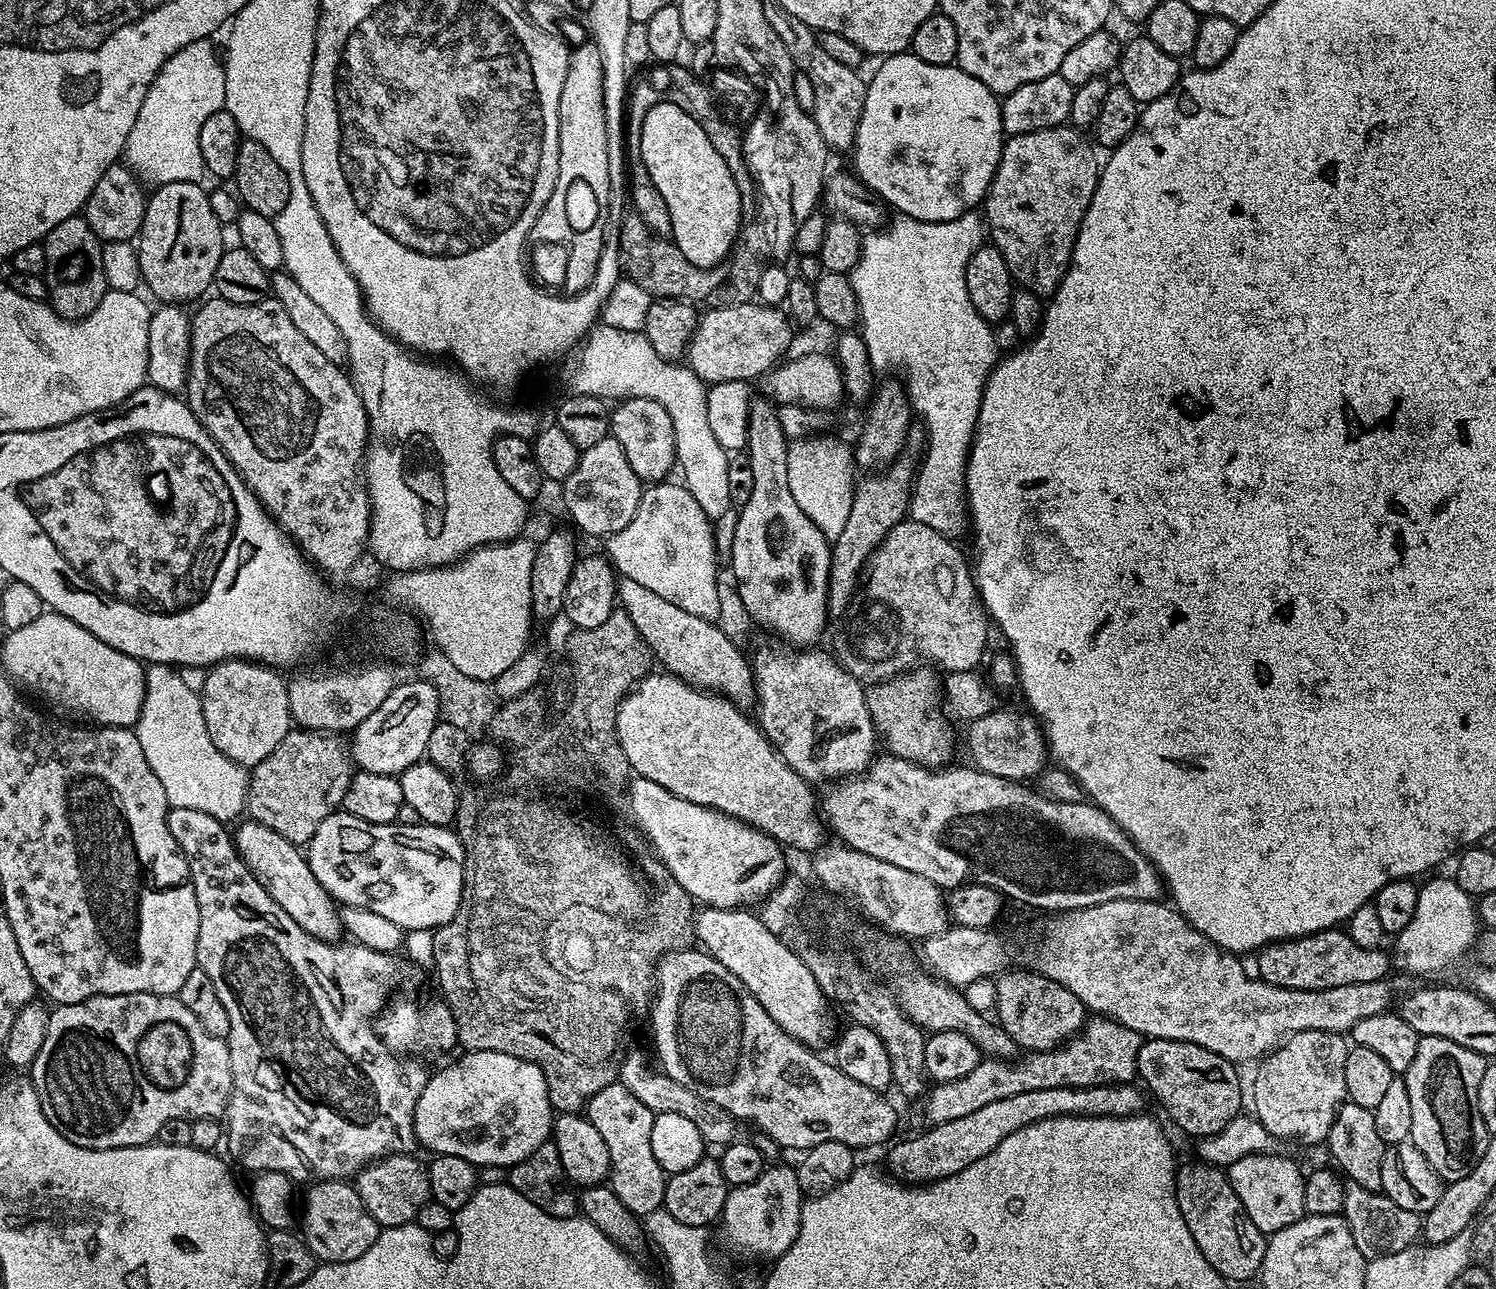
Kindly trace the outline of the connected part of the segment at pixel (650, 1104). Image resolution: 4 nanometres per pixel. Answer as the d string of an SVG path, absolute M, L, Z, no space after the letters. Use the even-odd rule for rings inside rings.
M626 1052L623 1053L618 1064L618 1083L626 1086L626 1090L630 1090L630 1094L634 1094L634 1098L638 1098L638 1102L642 1102L642 1106L646 1106L654 1113L682 1114L682 1118L686 1118L689 1122L694 1122L694 1126L698 1126L698 1134L702 1134L705 1145L727 1146L733 1143L734 1137L737 1135L735 1132L738 1124L732 1119L730 1113L722 1110L720 1106L714 1106L714 1102L706 1102L706 1098L702 1098L702 1094L694 1094L694 1090L682 1086L682 1082L674 1082L674 1078L670 1078L657 1067L650 1056L650 1061L648 1061L646 1053Z

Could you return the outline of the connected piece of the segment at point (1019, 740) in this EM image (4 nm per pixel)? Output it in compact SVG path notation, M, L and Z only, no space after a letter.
M993 710L982 718L967 721L964 748L972 759L969 760L971 767L1003 780L1028 782L1031 776L1032 779L1039 777L1050 760L1048 742L1036 717L1024 712Z

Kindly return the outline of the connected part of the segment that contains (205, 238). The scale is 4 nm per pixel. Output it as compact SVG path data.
M176 181L170 182L168 184L159 185L155 189L156 192L147 197L146 203L144 205L144 221L140 227L138 233L138 262L140 263L140 278L143 287L149 288L154 295L157 296L157 301L166 304L178 304L181 306L187 305L187 300L199 301L201 297L205 295L204 291L211 289L213 287L216 271L218 270L218 262L222 258L222 254L226 251L226 243L224 244L224 232L225 229L222 227L219 218L214 214L214 210L210 210L210 198L208 197L208 192L203 183L196 183L194 181Z

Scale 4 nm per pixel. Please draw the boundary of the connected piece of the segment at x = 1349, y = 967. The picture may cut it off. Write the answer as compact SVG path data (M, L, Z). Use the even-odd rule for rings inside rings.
M1339 927L1327 928L1324 932L1315 932L1297 940L1279 940L1277 944L1268 944L1260 949L1256 956L1258 977L1270 986L1280 986L1290 990L1326 990L1334 986L1350 986L1354 982L1374 982L1383 980L1390 972L1390 956L1380 948L1362 948L1355 944L1347 931Z

